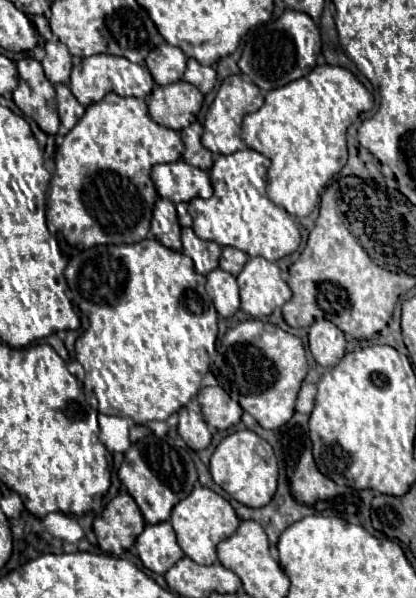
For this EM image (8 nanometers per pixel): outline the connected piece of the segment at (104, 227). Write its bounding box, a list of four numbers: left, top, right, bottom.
[47,95,183,251]

